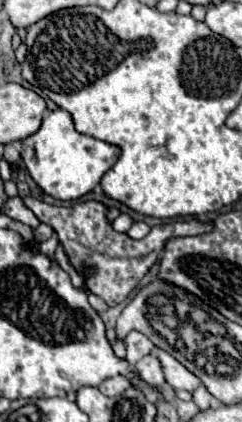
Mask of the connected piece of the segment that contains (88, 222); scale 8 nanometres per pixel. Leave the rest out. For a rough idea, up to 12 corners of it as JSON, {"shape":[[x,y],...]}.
{"shape":[[27,196],[57,232],[89,292],[123,302],[169,238],[213,232],[191,218],[117,234],[101,202],[69,208]]}

